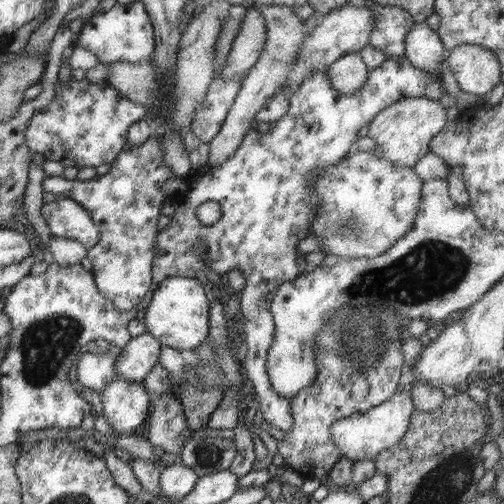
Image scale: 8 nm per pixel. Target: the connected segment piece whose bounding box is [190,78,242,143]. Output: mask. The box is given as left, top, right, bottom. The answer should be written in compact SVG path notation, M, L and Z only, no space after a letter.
M214 80L198 103L190 128L202 142L210 142L220 132L226 115L240 91L240 80Z

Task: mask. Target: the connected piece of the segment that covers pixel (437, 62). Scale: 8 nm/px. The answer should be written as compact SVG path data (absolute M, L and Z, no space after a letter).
M415 22L406 35L405 57L414 68L422 72L440 75L446 52L439 34L426 22Z

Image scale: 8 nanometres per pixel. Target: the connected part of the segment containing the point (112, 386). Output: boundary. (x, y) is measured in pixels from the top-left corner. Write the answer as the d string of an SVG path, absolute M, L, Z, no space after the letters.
M116 376L110 384L98 392L101 398L102 416L117 431L118 436L132 436L146 421L151 408L152 395L144 384Z

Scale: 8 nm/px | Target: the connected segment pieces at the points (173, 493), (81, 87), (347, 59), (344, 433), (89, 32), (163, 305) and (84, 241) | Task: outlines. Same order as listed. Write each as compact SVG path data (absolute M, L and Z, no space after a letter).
M181 462L162 468L160 473L160 488L168 498L182 500L184 496L192 492L199 476Z
M71 78L66 84L56 83L56 95L43 110L34 113L26 127L26 144L32 153L43 154L45 159L60 162L64 167L102 166L111 164L122 148L126 146L128 128L147 116L146 107L120 95L106 82L92 83L88 79Z
M350 52L335 60L328 67L330 84L340 94L352 96L364 86L366 78L368 78L368 70L362 57L356 52Z
M398 390L386 402L368 409L366 412L354 413L335 420L330 425L330 434L332 434L334 444L340 448L342 457L352 462L376 460L378 453L386 448L394 447L404 437L410 427L410 417L413 410L414 401L412 401L410 393Z
M142 1L126 5L116 4L110 10L96 11L88 17L88 22L82 27L74 43L75 46L92 52L105 65L110 62L138 64L154 54L154 27Z
M166 277L158 284L152 300L146 308L144 325L147 332L164 346L176 350L196 350L209 336L209 300L204 287L195 278Z
M64 197L42 206L42 215L52 236L80 242L86 249L99 242L99 232L86 210L74 200Z

